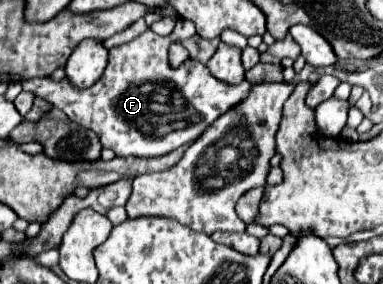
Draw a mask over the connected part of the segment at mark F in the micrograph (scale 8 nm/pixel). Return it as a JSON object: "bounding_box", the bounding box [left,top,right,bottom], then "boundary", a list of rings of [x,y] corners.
{"bounding_box":[22,18,250,158],"boundary":[[[178,18],[170,36],[158,36],[152,30],[148,30],[132,42],[112,48],[108,52],[108,66],[106,66],[102,78],[94,86],[84,88],[84,90],[74,88],[72,84],[68,84],[66,78],[60,82],[54,82],[50,78],[30,78],[30,80],[24,80],[22,86],[24,86],[24,90],[34,92],[38,98],[48,100],[52,106],[64,110],[68,114],[68,118],[74,120],[76,124],[80,124],[88,130],[94,130],[102,142],[102,146],[114,150],[116,156],[120,156],[120,158],[126,158],[126,156],[158,158],[180,146],[194,142],[218,116],[222,116],[234,104],[242,102],[250,90],[250,84],[246,80],[242,84],[228,86],[226,82],[212,78],[210,70],[198,60],[186,60],[178,68],[172,68],[168,62],[170,44],[180,39],[188,39],[194,34],[196,34],[194,23]]]}

